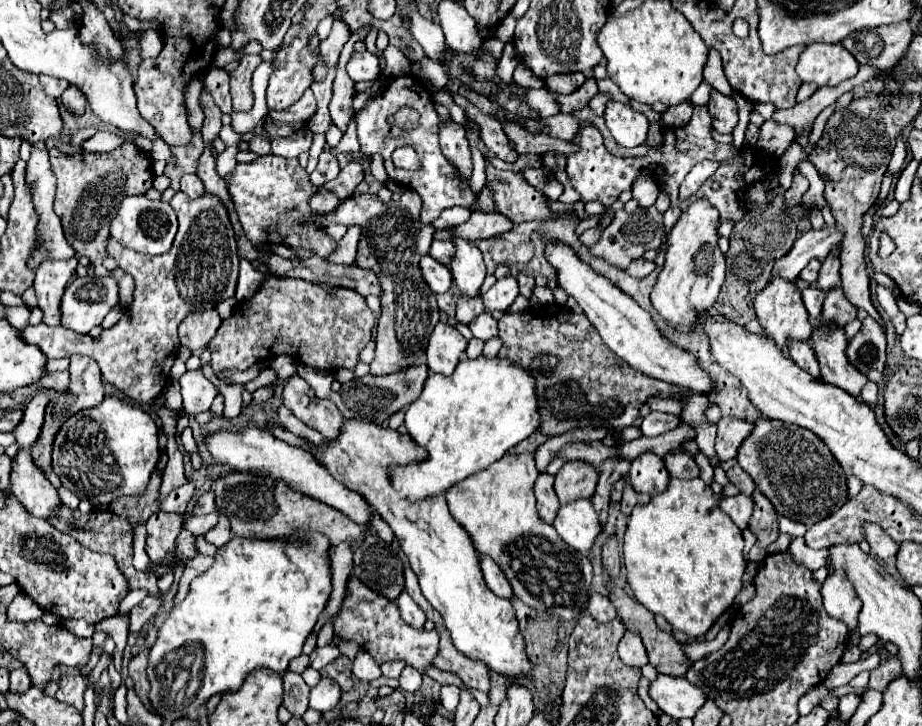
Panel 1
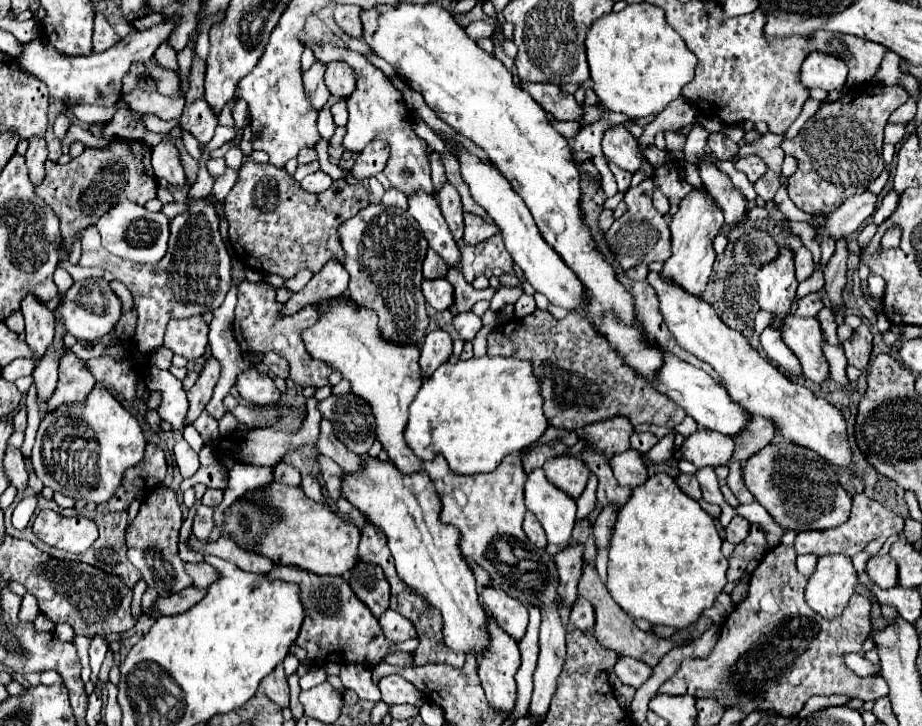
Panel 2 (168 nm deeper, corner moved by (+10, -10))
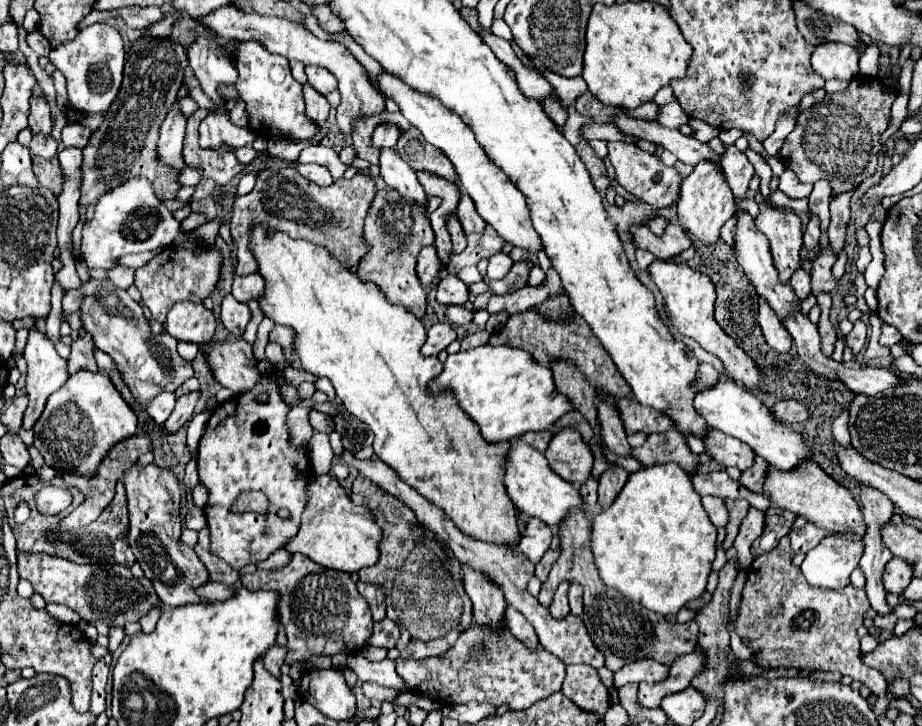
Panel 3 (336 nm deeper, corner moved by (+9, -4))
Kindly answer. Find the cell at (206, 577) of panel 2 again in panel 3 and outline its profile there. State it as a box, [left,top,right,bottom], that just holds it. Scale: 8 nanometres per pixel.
[194,544,240,586]

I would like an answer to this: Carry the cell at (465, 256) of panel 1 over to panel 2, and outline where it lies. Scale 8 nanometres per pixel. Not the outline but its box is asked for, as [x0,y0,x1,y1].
[409,192,461,264]

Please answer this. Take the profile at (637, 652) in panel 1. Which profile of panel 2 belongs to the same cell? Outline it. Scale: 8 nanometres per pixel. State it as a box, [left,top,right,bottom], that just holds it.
[613,658,653,688]

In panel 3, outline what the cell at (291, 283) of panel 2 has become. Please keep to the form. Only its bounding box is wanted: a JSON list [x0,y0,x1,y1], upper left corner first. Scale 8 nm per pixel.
[232,272,266,302]

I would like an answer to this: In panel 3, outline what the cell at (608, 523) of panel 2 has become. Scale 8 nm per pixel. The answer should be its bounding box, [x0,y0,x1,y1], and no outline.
[596,466,628,512]

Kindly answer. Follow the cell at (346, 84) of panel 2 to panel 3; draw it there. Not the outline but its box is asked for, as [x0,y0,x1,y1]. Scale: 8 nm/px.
[306,66,338,94]

